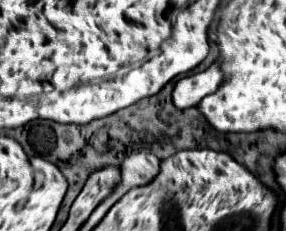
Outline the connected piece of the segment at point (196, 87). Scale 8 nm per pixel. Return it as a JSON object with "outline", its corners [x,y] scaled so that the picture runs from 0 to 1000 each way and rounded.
{"outline":[[[752,264],[717,307],[626,342],[605,385],[605,446],[626,472],[682,463],[717,411],[752,403],[780,351],[787,316],[773,307],[773,264]]]}

